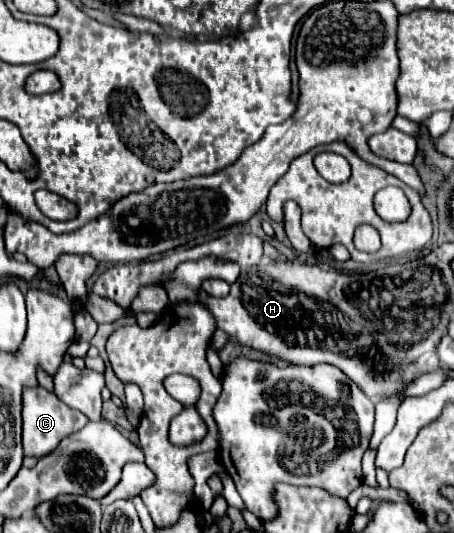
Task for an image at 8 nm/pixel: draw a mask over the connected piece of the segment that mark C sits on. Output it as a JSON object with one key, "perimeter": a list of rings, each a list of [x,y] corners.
{"perimeter":[[[40,386],[24,390],[22,418],[24,418],[24,430],[22,430],[24,454],[26,456],[36,456],[36,458],[52,452],[52,448],[56,448],[56,444],[64,436],[68,436],[68,434],[84,428],[84,424],[88,424],[88,418],[82,412],[68,408],[64,402],[60,402],[56,398],[56,394],[50,394],[48,390],[44,390]]]}

